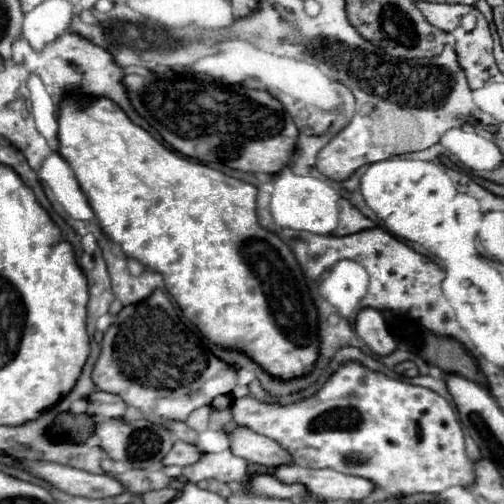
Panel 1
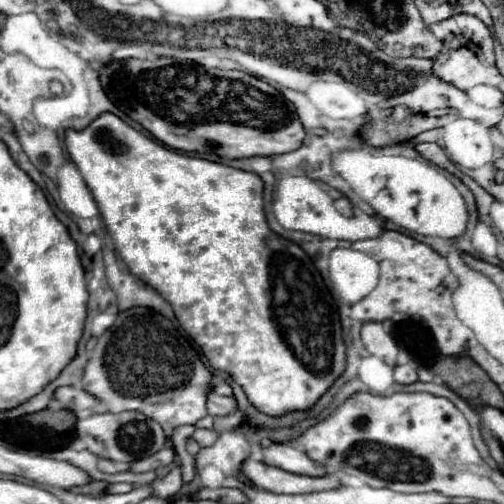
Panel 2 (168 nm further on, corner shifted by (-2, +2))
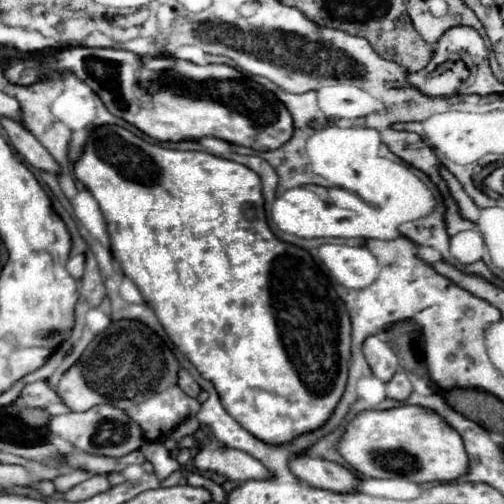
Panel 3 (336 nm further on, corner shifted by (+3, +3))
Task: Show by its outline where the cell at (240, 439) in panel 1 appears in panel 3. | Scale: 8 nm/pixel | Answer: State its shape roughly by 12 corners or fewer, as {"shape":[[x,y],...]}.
{"shape":[[298,455],[292,473],[318,489],[350,493],[356,477],[344,465]]}

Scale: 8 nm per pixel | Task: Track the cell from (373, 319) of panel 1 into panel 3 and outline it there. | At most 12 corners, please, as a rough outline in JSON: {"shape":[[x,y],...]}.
{"shape":[[378,335],[364,341],[364,357],[372,373],[390,381],[400,363]]}

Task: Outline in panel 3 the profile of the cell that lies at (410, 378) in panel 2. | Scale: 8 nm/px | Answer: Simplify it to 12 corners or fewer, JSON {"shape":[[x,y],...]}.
{"shape":[[404,371],[386,383],[390,399],[404,401],[412,391]]}

